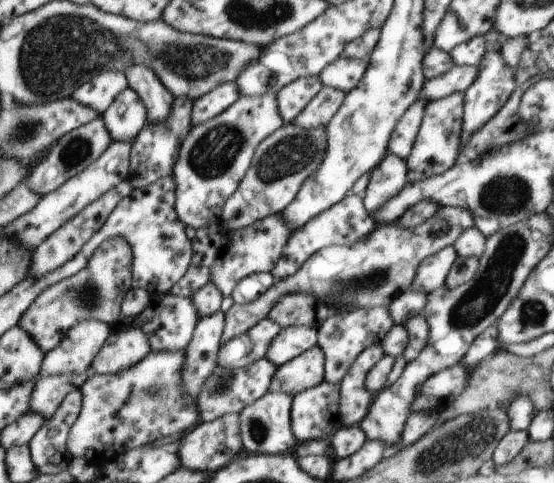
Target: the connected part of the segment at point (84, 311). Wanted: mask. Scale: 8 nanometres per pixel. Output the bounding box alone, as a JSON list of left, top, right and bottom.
[18,238,133,352]

